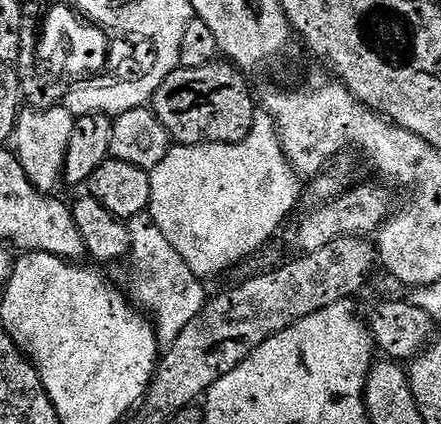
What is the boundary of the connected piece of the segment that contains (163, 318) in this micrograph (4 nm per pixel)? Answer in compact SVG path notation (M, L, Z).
M149 211L134 215L125 225L129 250L126 263L130 266L126 284L128 288L128 296L126 292L127 301L136 308L138 308L138 305L142 306L143 310L141 309L141 311L149 319L152 319L155 340L161 347L167 348L180 336L180 331L184 330L184 327L188 326L188 323L196 318L206 304L208 294L204 292L204 288L201 285L203 283L191 274L186 263L176 254L167 239L160 234L160 230L155 226L154 219L151 218Z

